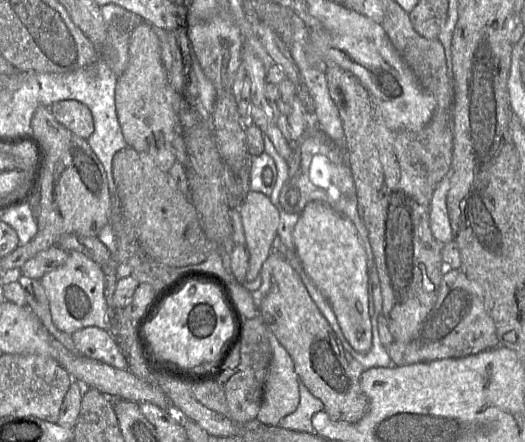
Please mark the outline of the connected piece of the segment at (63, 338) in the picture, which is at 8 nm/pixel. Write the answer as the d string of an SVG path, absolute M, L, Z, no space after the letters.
M18 272L17 281L25 292L27 306L50 334L73 354L81 354L75 346L71 334L61 331L55 326L50 312L49 300L40 280L26 277Z

